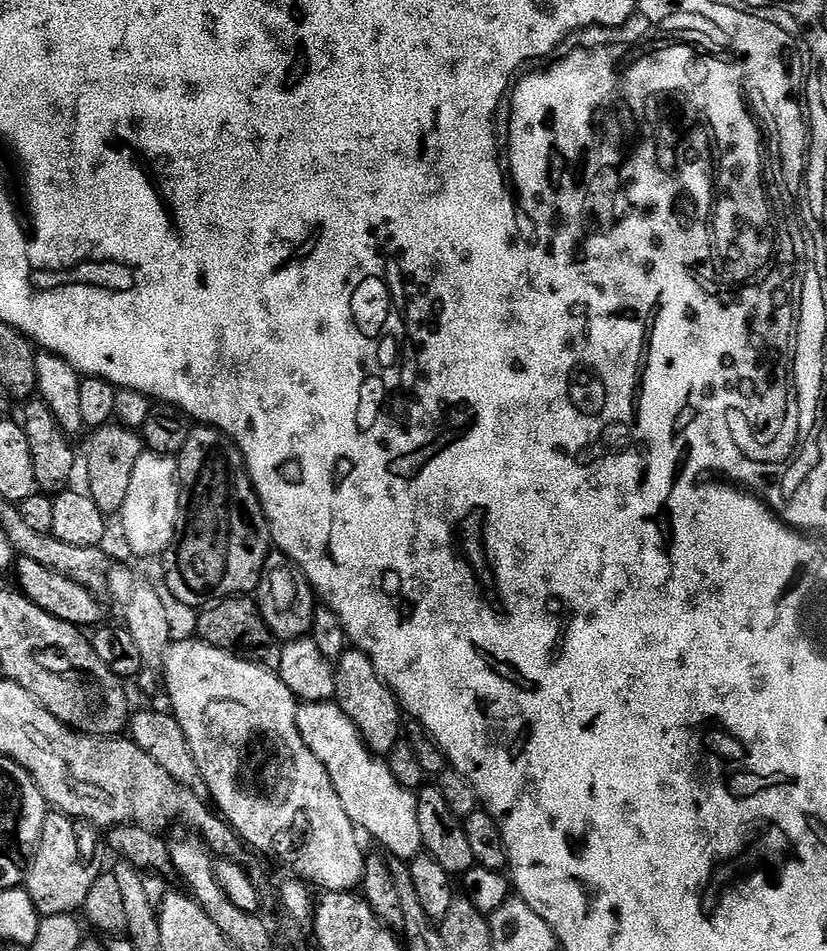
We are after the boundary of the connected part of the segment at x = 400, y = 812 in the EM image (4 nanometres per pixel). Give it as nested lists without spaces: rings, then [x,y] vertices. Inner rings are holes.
[[[335,702],[301,703],[296,709],[296,725],[302,734],[302,742],[306,742],[306,746],[314,750],[314,758],[318,758],[318,762],[326,766],[326,774],[330,774],[330,782],[334,782],[334,790],[338,794],[338,799],[357,829],[361,833],[369,832],[385,848],[383,851],[389,857],[407,862],[421,855],[424,843],[422,842],[422,830],[418,830],[416,792],[411,788],[403,788],[398,778],[394,778],[387,759],[377,756],[365,746],[360,731],[350,718],[346,718],[339,704]]]

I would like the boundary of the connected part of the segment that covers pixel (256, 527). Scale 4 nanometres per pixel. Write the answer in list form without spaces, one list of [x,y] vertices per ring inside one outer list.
[[[196,426],[180,451],[178,475],[182,489],[178,535],[172,547],[162,556],[164,580],[168,583],[167,595],[172,595],[188,608],[200,610],[228,596],[255,593],[270,555],[270,533],[264,507],[260,505],[256,488],[244,467],[244,455],[236,449],[231,436],[216,428]]]

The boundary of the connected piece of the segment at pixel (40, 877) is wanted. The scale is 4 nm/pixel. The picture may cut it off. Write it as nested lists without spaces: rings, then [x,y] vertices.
[[[55,810],[49,811],[44,819],[40,843],[32,854],[26,877],[28,893],[41,917],[79,913],[86,902],[86,894],[90,894],[90,886],[94,886],[98,872],[84,857],[79,827],[81,825],[73,817]]]

